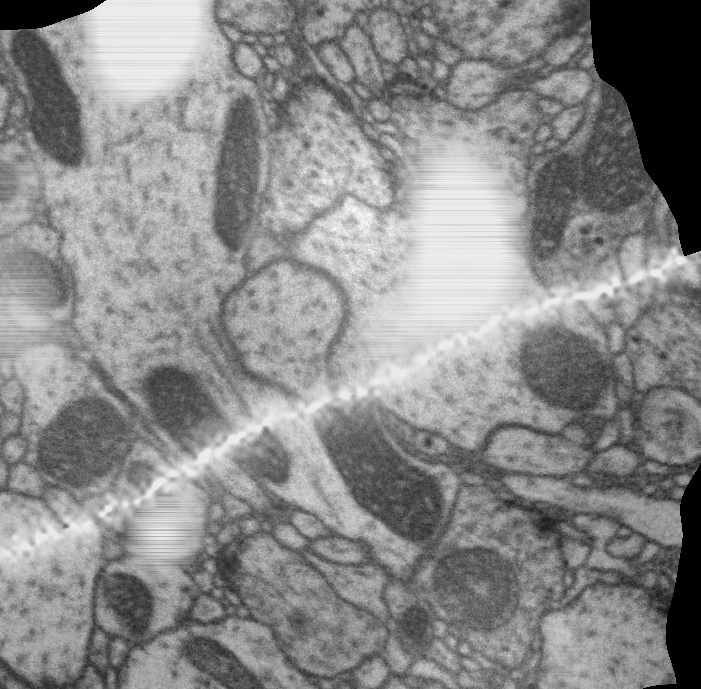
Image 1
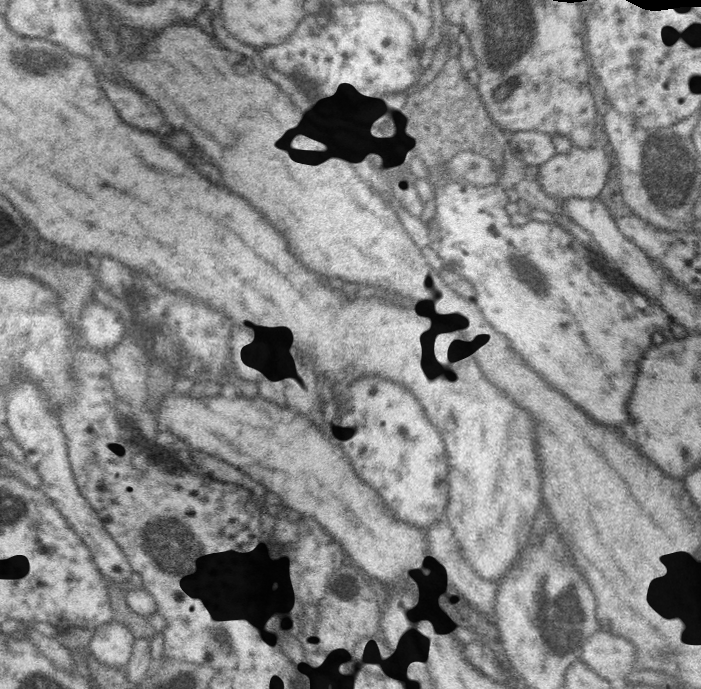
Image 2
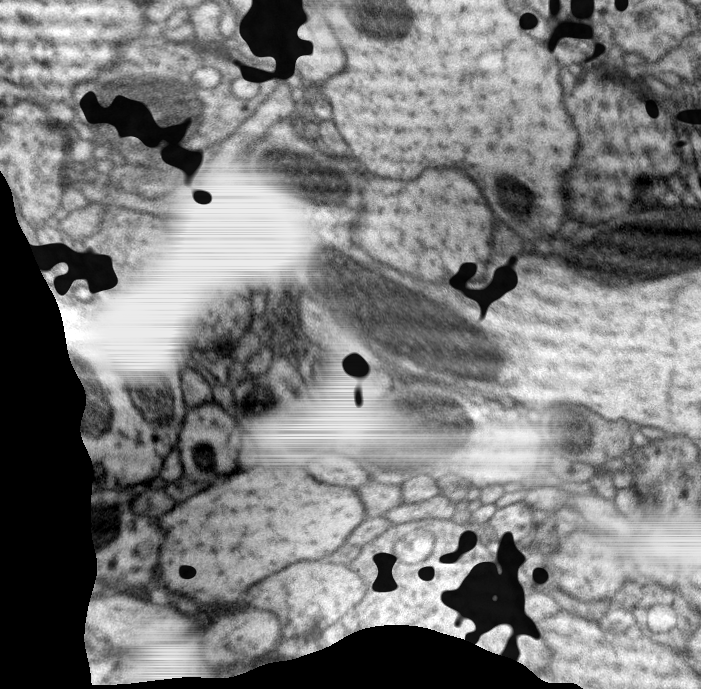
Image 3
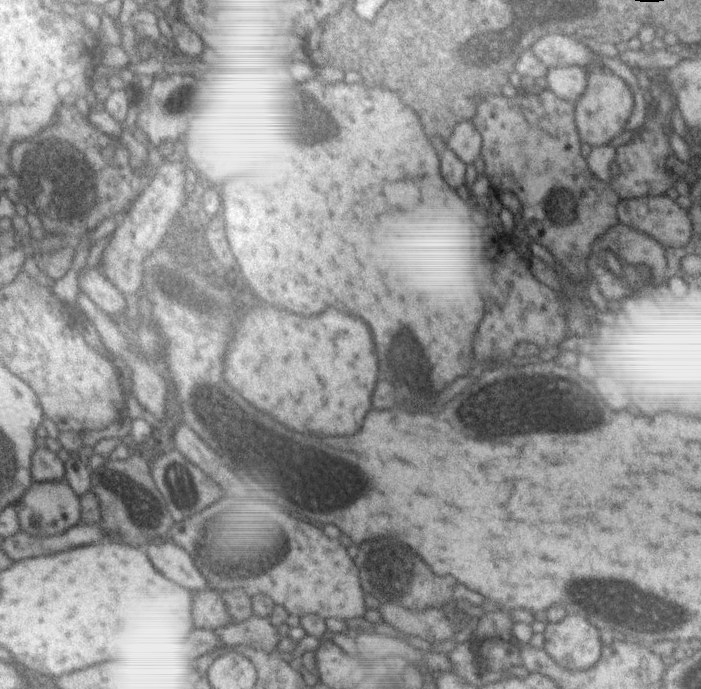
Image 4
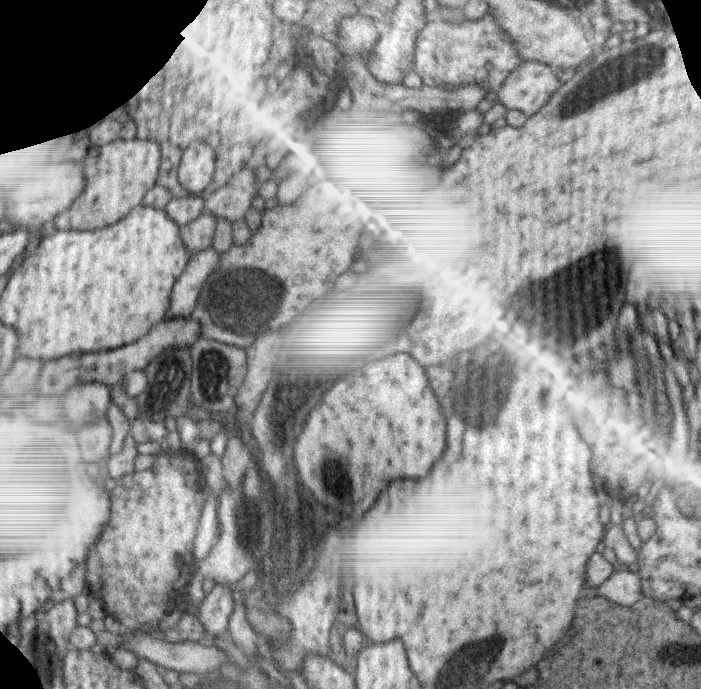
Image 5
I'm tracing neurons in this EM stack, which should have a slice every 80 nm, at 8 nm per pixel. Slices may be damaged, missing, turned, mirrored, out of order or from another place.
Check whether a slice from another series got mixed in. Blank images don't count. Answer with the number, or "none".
2

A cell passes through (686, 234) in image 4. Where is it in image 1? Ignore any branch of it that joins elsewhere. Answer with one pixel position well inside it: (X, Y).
(385, 32)

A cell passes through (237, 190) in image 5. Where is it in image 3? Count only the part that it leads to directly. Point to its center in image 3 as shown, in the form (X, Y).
(436, 507)

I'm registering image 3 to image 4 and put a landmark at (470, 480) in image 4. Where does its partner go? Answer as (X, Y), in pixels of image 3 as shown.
(620, 330)

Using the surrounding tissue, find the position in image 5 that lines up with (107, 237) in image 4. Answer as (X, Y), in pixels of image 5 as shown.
(249, 640)

